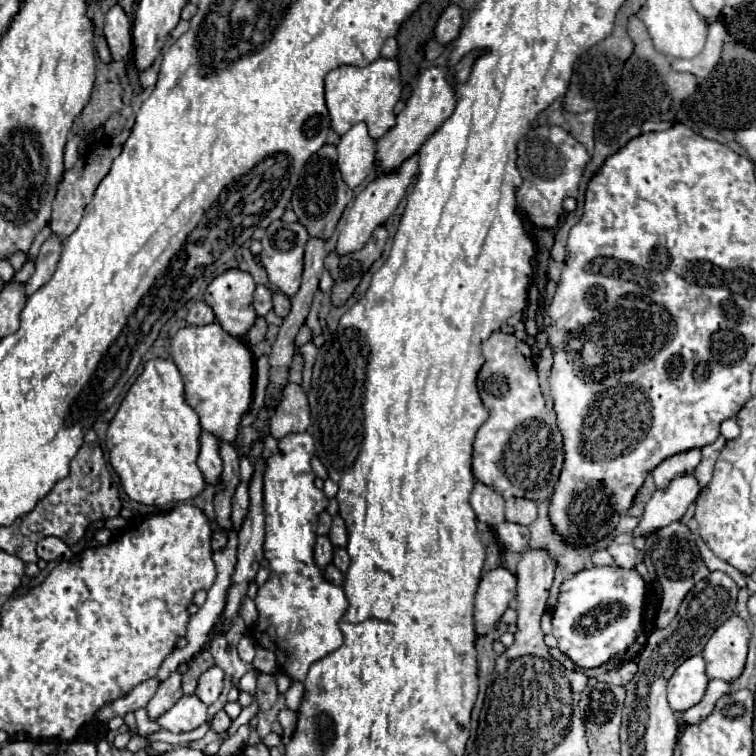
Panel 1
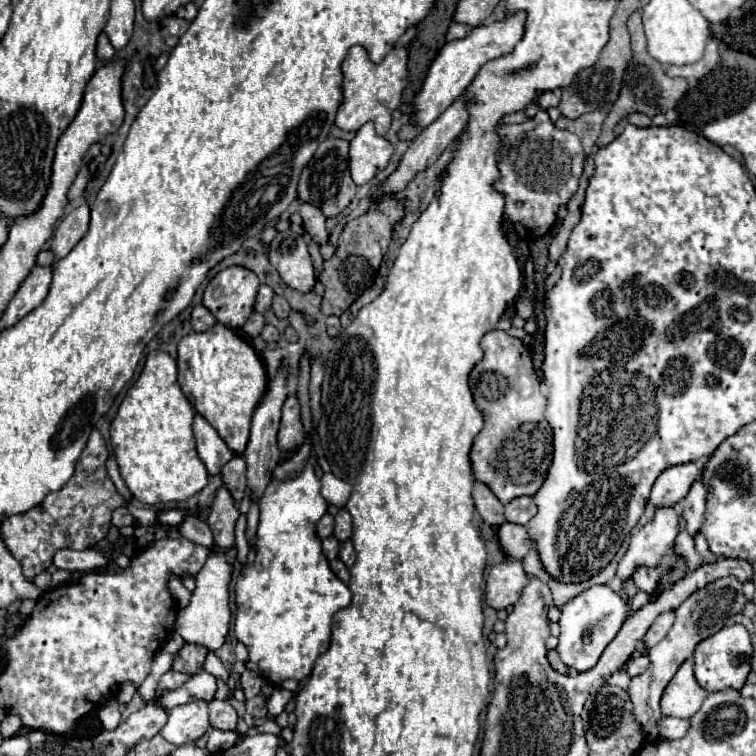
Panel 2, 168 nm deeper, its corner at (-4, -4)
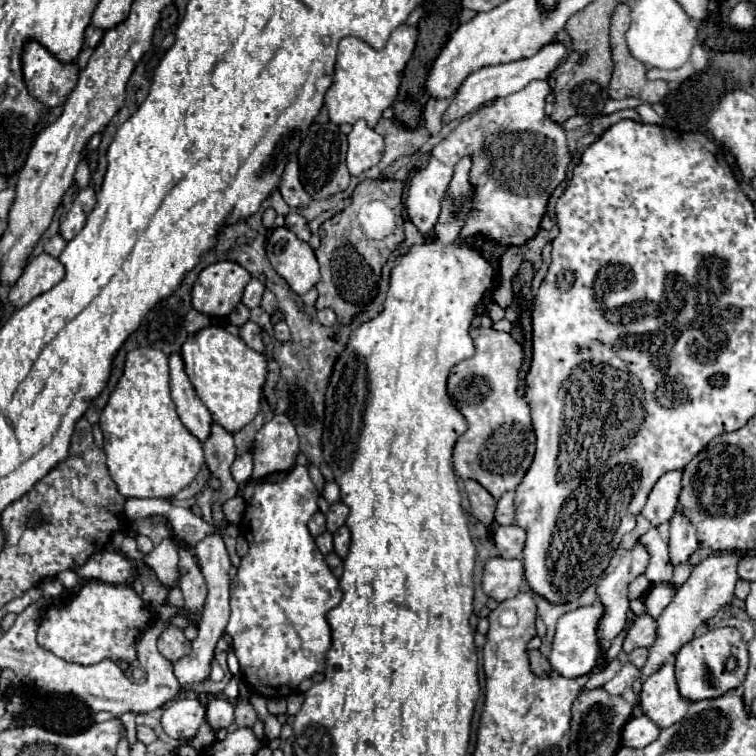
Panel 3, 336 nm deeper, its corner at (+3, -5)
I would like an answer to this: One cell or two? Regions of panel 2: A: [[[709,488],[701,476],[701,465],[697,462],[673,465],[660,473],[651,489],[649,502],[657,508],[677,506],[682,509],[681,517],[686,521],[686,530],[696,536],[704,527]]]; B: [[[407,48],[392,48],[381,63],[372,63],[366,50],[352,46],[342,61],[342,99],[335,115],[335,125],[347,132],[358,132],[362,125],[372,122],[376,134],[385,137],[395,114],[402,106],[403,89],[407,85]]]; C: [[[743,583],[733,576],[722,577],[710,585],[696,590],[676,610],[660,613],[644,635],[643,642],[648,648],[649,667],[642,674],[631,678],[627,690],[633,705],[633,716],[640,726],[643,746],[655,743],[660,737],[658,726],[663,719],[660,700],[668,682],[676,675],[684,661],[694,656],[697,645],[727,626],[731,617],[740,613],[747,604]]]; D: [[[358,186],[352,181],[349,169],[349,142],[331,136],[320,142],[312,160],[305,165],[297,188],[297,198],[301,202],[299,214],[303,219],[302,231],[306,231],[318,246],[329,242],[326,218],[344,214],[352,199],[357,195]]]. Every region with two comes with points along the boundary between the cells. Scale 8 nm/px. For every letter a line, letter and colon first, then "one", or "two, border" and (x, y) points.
A: two, border (700, 476), (689, 486), (680, 504)
B: one
C: two, border (675, 610), (673, 625), (662, 638), (648, 648)
D: two, border (301, 202), (306, 201), (314, 205), (327, 217)

